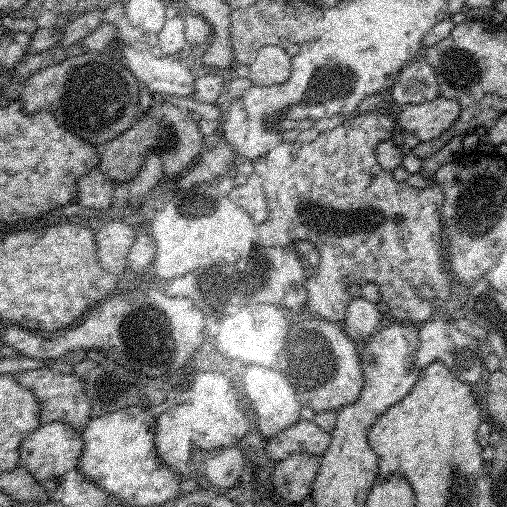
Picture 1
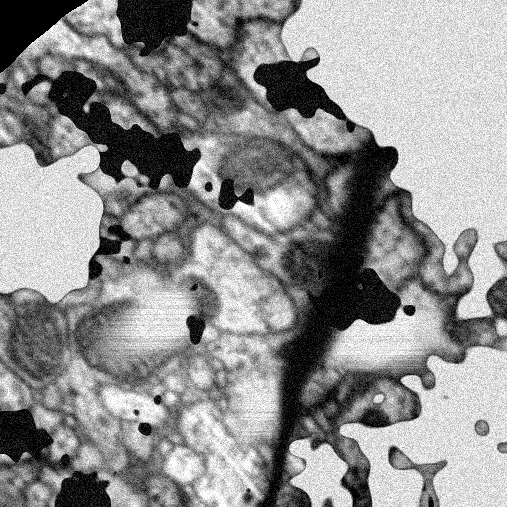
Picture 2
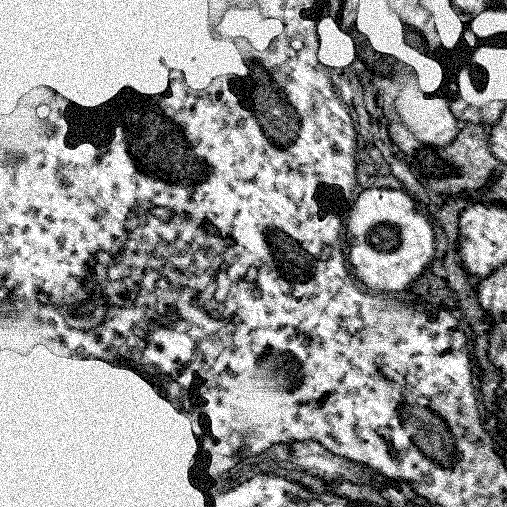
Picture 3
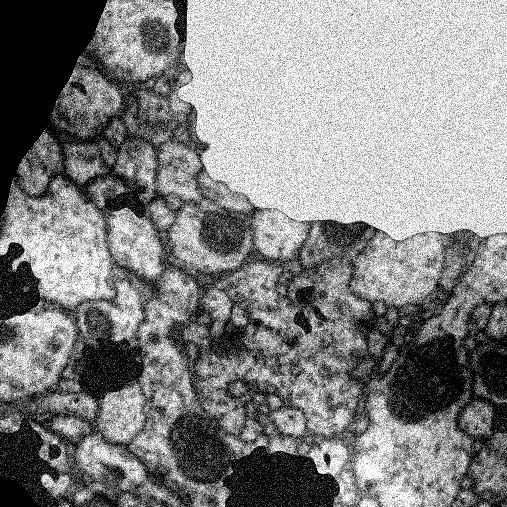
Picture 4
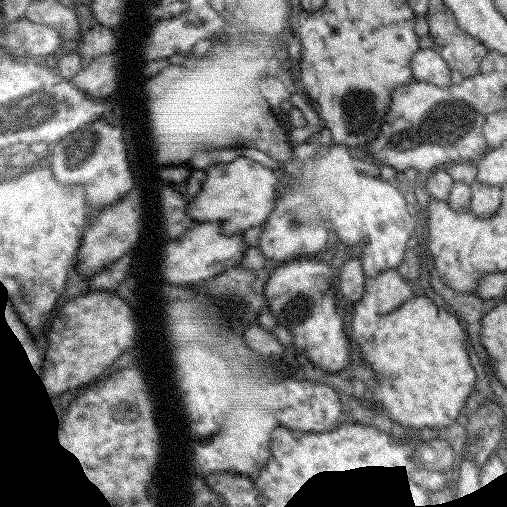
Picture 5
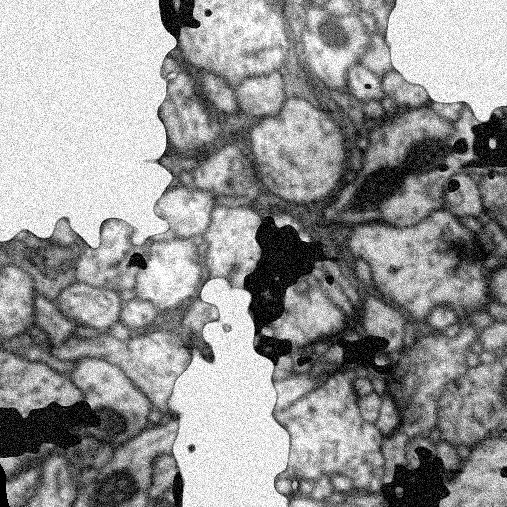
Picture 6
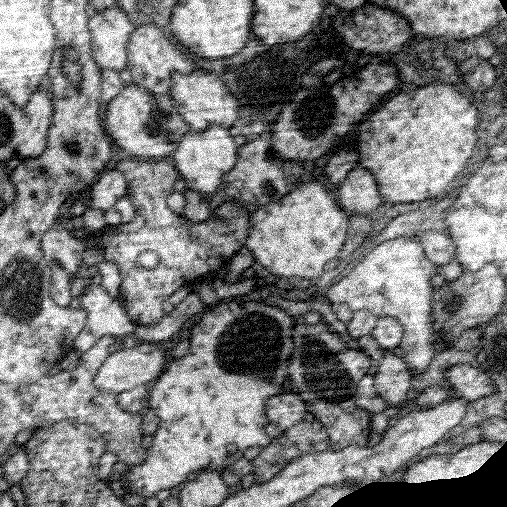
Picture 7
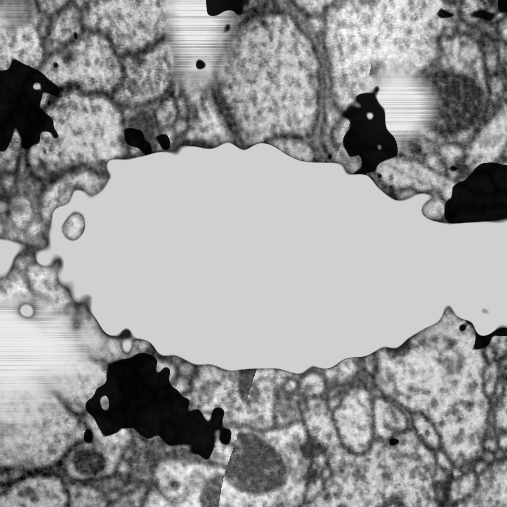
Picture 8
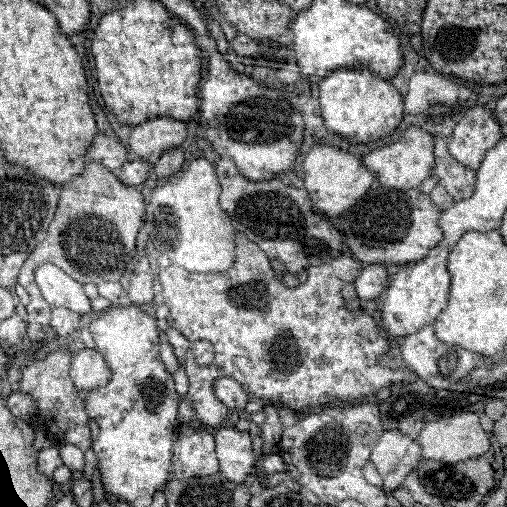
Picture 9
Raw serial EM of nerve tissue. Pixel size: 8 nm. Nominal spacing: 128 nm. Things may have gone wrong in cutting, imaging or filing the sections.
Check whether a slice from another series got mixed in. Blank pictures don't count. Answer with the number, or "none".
3

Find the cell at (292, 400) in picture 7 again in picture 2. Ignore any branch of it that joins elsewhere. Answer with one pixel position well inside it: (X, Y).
(182, 466)

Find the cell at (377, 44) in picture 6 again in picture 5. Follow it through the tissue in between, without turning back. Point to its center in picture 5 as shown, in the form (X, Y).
(486, 199)

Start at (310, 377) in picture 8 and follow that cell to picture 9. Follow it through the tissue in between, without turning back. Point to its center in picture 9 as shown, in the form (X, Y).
(228, 393)

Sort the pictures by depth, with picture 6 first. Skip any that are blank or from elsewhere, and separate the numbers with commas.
6, 5, 7, 4, 8, 1, 9, 2

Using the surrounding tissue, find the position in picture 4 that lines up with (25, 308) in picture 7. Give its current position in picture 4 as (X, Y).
(206, 459)

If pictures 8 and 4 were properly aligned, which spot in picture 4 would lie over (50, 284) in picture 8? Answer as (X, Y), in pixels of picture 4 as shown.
(169, 163)

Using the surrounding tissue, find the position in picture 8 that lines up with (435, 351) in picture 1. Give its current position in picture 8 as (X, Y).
(108, 441)

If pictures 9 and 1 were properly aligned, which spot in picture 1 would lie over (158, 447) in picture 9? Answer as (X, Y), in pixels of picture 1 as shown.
(389, 57)

